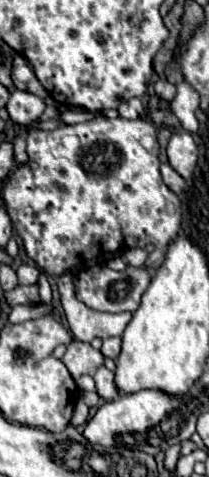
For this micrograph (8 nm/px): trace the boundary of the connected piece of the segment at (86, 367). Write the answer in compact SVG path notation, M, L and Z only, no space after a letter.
M75 338L71 340L71 344L67 346L67 352L63 356L65 366L69 368L71 376L77 380L83 374L93 376L95 370L103 364L103 354L101 350L95 350L91 344L87 342L77 342Z

